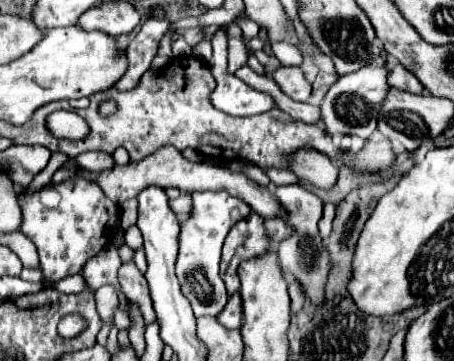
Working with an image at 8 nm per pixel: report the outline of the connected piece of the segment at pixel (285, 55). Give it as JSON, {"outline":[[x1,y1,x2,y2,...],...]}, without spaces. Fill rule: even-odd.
{"outline":[[286,42,272,44,272,50,274,50,274,56,282,62,282,66,300,66,304,62,300,50,290,46,290,44,286,44]]}

